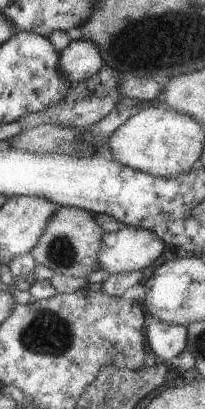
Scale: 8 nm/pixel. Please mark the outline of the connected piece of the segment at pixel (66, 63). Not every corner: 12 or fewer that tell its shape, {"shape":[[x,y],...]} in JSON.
{"shape":[[74,40],[59,54],[58,72],[71,85],[105,66],[98,46]]}

